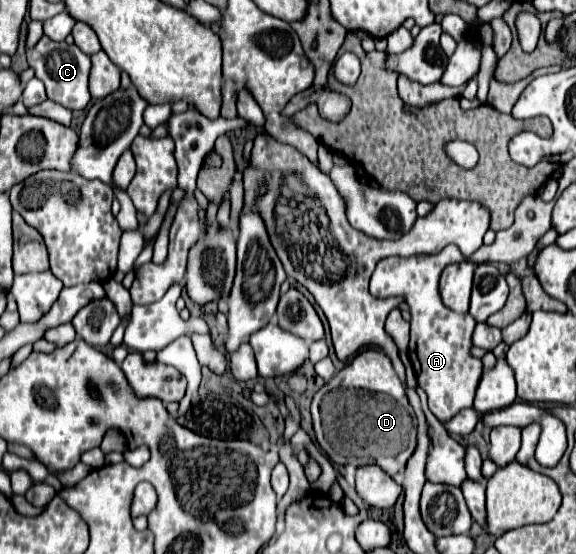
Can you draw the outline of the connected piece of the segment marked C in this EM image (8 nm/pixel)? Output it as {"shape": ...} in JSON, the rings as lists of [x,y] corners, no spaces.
{"shape":[[[46,36],[40,38],[40,42],[26,52],[28,64],[34,70],[36,78],[44,82],[46,94],[52,102],[58,102],[60,106],[68,110],[82,110],[90,102],[88,94],[88,74],[90,74],[90,58],[76,46],[66,42],[52,42]]]}

